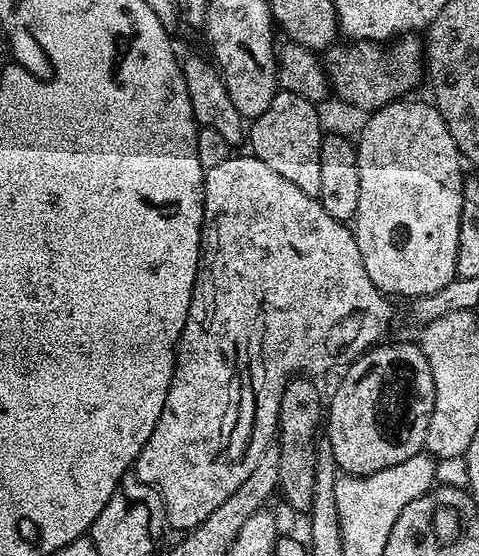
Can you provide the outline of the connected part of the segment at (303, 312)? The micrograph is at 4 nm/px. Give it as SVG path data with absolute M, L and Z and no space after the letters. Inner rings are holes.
M230 156L226 160L222 160L222 164L216 165L214 168L204 171L204 226L200 229L200 272L196 276L196 287L192 293L192 299L190 300L190 312L186 316L186 324L182 328L180 333L180 343L176 346L176 366L172 370L172 383L168 389L168 395L166 396L166 404L162 408L162 416L158 416L158 424L154 424L154 432L150 432L150 440L146 440L146 444L142 448L142 452L136 457L134 463L135 477L140 478L146 484L153 486L158 493L162 496L162 504L164 505L164 516L169 527L172 526L179 532L187 532L195 528L198 524L202 524L202 520L206 520L206 516L210 516L210 512L214 512L214 508L218 508L218 504L222 504L222 500L226 500L226 496L230 496L230 492L234 492L234 488L238 488L238 484L242 484L242 480L246 480L246 476L250 476L250 472L254 472L254 464L258 464L258 456L262 456L264 449L277 437L278 431L276 429L276 422L280 419L280 397L284 395L284 387L288 385L290 379L293 376L317 376L323 370L332 370L335 366L343 367L345 364L351 364L364 353L365 350L372 349L373 346L383 343L385 339L389 337L388 329L392 326L392 306L387 297L381 294L376 289L376 285L370 280L368 273L364 271L364 265L362 264L362 252L358 252L358 244L356 243L356 235L345 223L334 220L334 216L330 216L330 212L326 212L326 208L322 208L319 197L302 192L302 188L298 188L296 184L290 184L290 180L286 180L284 176L278 176L278 172L274 172L274 168L270 168L262 159L255 156L247 156L248 158L236 158L236 156ZM230 346L236 348L236 356L232 354L232 372L240 366L240 368L248 369L248 384L250 392L252 394L252 428L256 430L254 432L254 438L250 438L250 444L252 446L240 446L242 450L246 452L220 452L218 456L218 436L220 436L220 420L222 420L222 410L220 406L216 406L216 402L212 400L212 392L214 392L214 382L220 380L220 370L226 366L230 366Z

